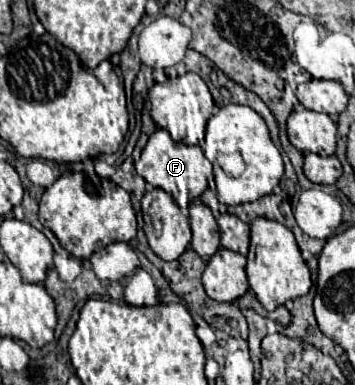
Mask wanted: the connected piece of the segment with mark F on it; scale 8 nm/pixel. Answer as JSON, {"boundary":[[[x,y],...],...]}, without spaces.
{"boundary":[[[157,129],[149,137],[141,159],[135,163],[135,169],[149,185],[167,191],[183,213],[187,213],[187,207],[193,203],[193,199],[197,199],[207,189],[207,175],[211,175],[211,163],[203,155],[201,147],[173,141],[165,129]]]}

